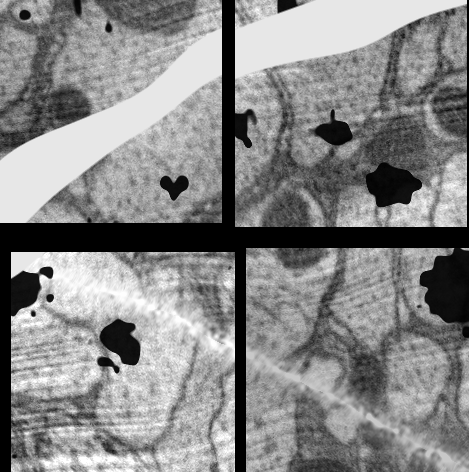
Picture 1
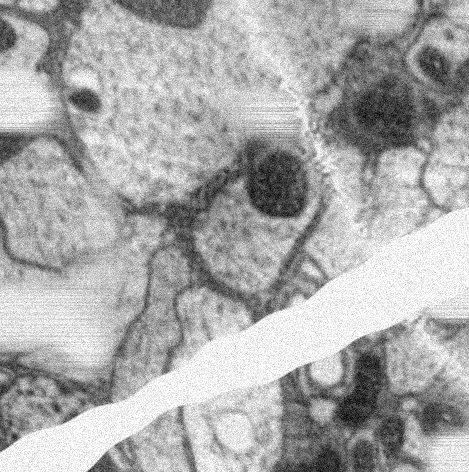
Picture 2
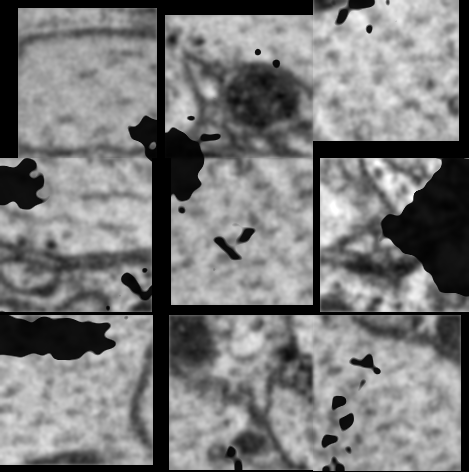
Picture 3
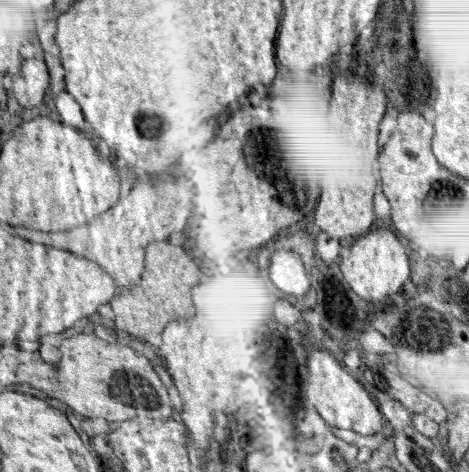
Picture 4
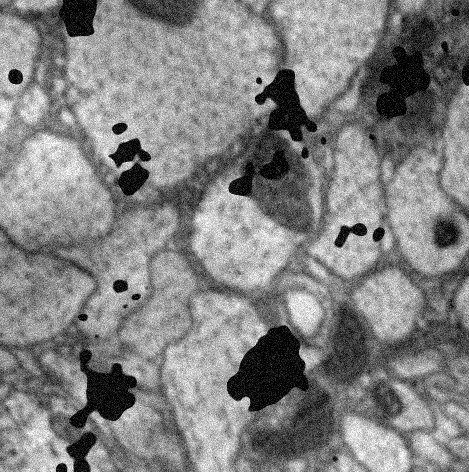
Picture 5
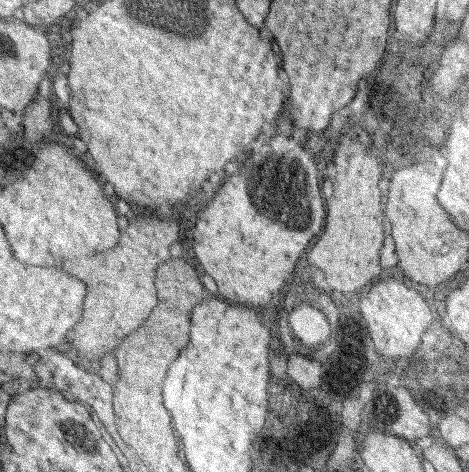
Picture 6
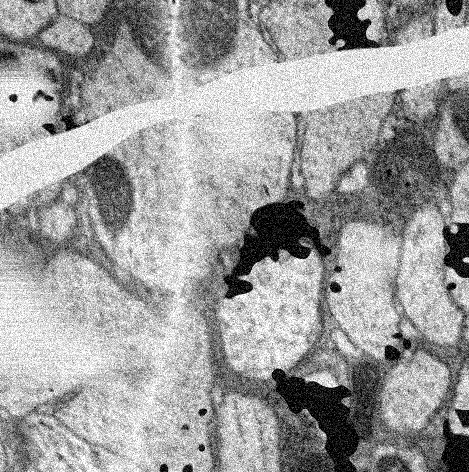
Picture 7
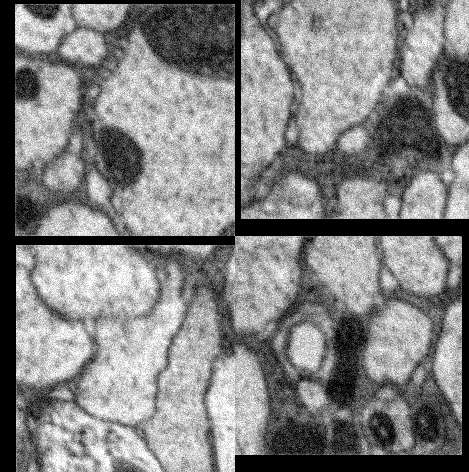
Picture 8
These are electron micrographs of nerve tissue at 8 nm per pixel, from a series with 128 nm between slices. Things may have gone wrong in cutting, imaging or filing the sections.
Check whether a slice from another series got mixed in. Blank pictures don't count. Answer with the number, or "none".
3

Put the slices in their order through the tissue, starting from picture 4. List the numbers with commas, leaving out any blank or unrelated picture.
4, 5, 6, 2, 1, 8, 7

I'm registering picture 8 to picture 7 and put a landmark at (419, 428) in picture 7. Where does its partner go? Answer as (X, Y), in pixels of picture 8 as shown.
(403, 392)

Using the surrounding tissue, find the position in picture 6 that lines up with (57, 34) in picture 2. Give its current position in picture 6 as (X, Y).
(67, 54)

